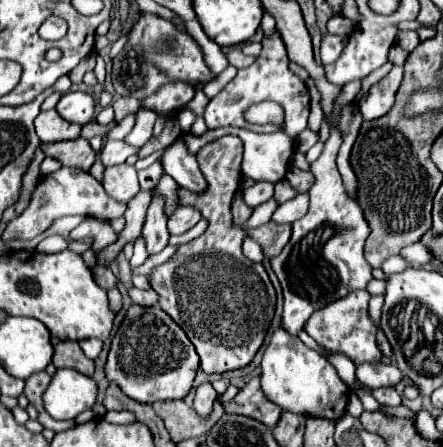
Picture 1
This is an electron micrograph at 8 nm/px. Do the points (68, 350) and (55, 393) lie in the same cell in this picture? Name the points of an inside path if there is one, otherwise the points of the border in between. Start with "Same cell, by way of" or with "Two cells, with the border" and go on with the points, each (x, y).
Two cells, with the border (57, 368), (72, 369), (75, 371), (79, 371), (80, 374), (87, 375), (87, 377), (92, 377)

